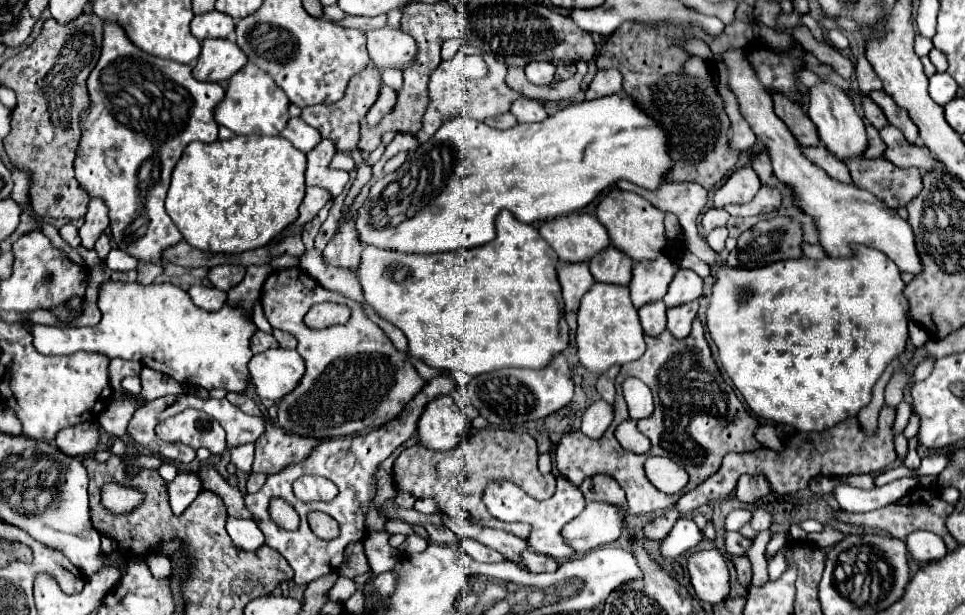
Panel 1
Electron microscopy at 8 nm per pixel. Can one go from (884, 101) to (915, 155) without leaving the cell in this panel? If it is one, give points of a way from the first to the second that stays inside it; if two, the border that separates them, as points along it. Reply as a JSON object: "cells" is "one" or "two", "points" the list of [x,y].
{"cells":"two","points":[[889,123],[896,126],[896,128],[899,128],[904,133],[906,140],[910,144],[920,144]]}

